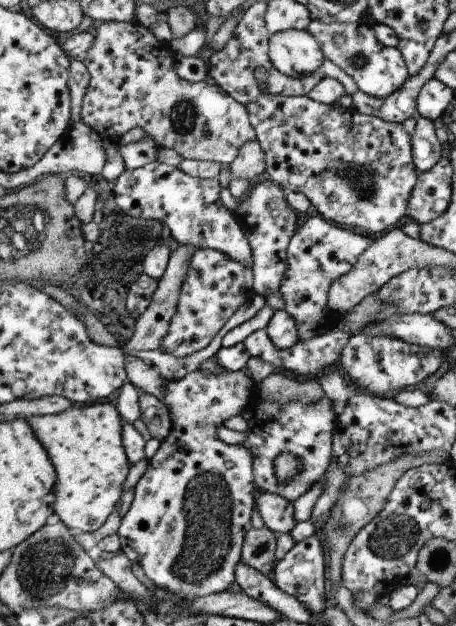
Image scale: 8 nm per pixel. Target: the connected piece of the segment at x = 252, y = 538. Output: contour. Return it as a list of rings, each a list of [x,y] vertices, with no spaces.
[[[266,524],[261,528],[252,528],[247,534],[242,550],[242,560],[267,576],[273,576],[276,567],[278,534]]]

